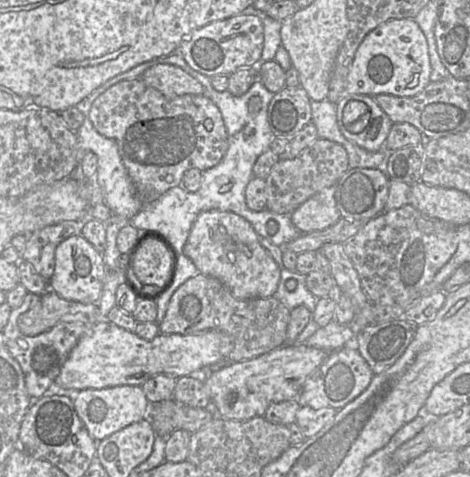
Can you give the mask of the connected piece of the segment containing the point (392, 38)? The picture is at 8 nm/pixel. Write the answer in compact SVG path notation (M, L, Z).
M391 19L369 32L359 45L349 71L345 95L390 94L412 97L431 82L431 63L425 34L414 19Z

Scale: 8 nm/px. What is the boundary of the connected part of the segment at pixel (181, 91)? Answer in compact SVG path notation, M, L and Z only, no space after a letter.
M154 65L141 75L141 79L148 86L171 98L186 94L205 95L203 85L175 65Z

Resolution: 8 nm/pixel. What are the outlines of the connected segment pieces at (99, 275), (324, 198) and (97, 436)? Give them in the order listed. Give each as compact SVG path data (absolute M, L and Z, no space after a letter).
M76 233L63 240L55 249L55 268L49 280L47 291L55 291L66 300L80 303L98 303L104 278L106 265L103 256L80 233Z
M336 185L321 190L290 213L291 221L302 233L326 229L341 218L335 190Z
M132 385L81 390L74 396L73 404L77 415L95 441L102 441L115 432L145 419L151 405L141 386Z

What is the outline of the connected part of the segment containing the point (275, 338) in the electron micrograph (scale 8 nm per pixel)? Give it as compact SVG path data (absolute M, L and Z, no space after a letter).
M198 273L180 285L171 296L165 317L159 323L162 334L193 335L217 330L233 341L226 361L240 362L263 355L286 343L290 309L275 297L241 300L217 278Z

